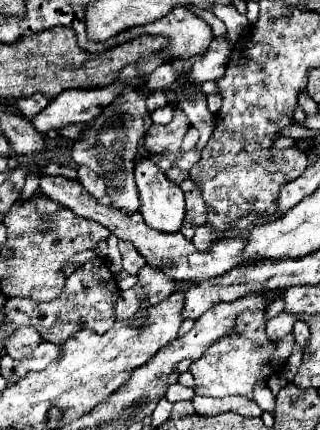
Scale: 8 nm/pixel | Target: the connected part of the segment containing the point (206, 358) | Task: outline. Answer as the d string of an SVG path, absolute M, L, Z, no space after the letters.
M243 311L235 319L235 327L225 333L219 341L215 341L203 357L191 363L189 373L195 377L195 393L203 397L227 397L227 395L241 395L253 399L253 391L259 383L265 383L275 371L279 371L287 359L291 357L295 337L293 333L271 341L265 333L267 313L261 311Z

